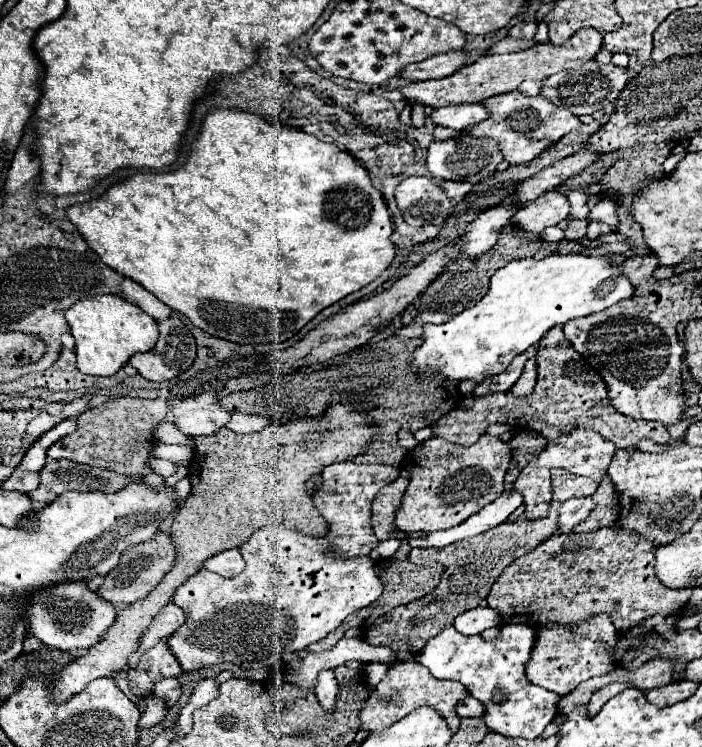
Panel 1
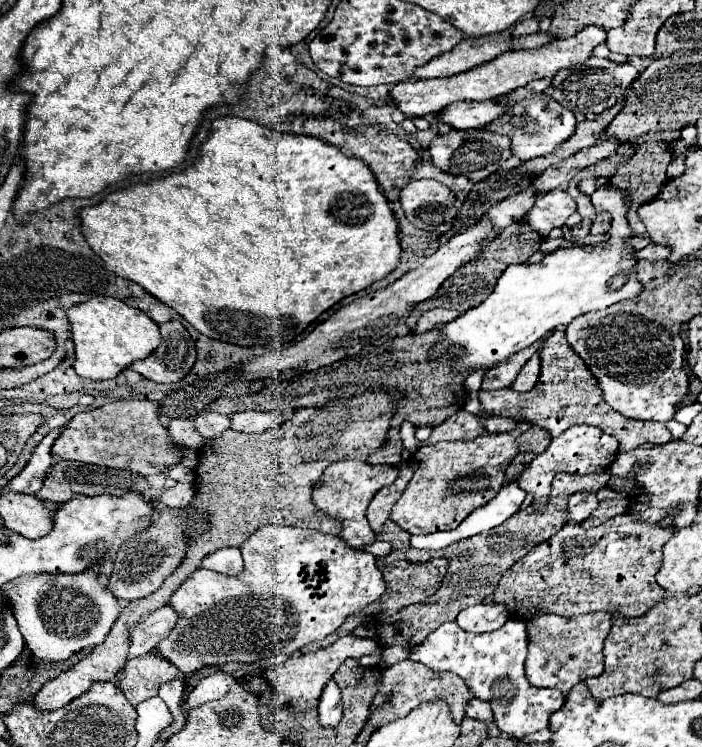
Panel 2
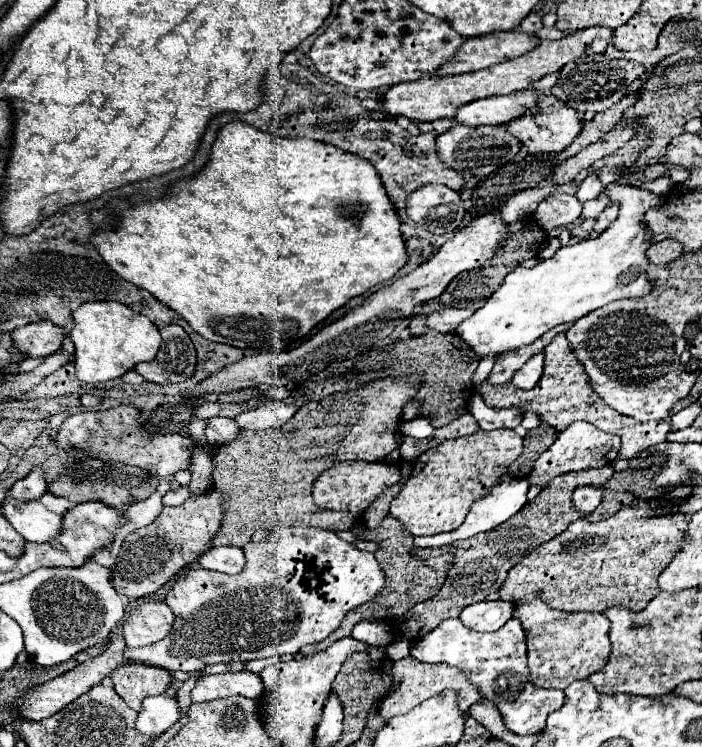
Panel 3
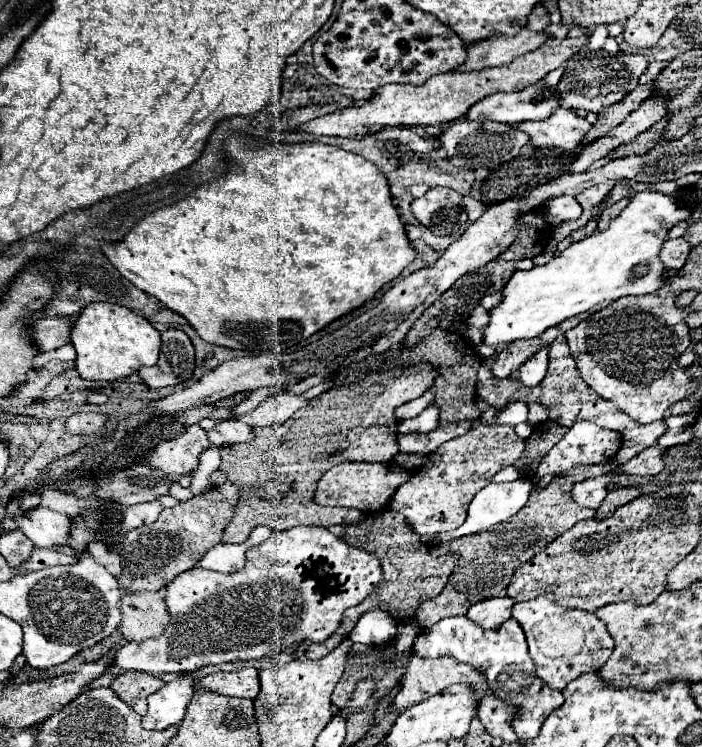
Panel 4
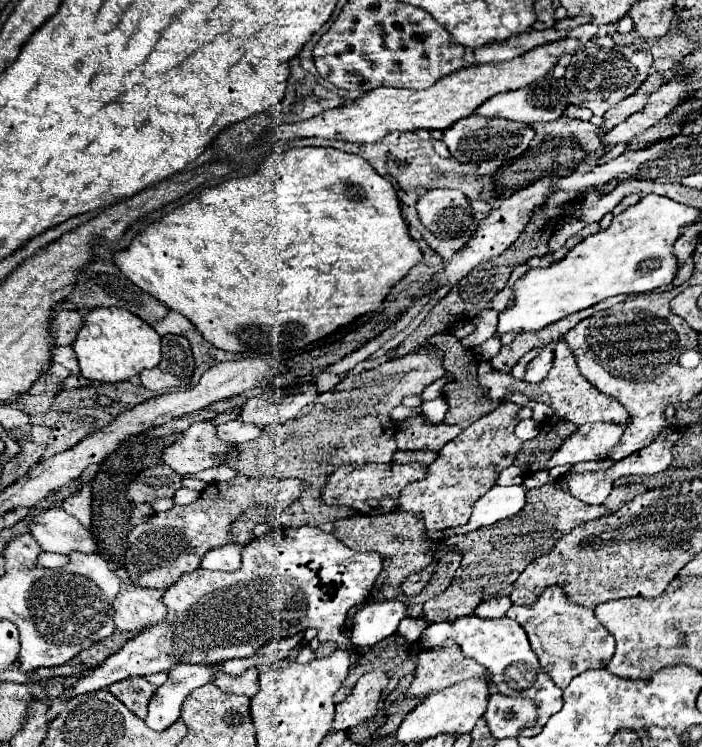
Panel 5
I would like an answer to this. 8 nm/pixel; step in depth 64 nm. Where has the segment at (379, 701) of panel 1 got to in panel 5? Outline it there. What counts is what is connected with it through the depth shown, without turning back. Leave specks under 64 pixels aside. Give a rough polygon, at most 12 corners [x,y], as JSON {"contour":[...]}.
{"contour":[[448,640],[418,654],[404,700],[422,700],[464,678],[484,666]]}

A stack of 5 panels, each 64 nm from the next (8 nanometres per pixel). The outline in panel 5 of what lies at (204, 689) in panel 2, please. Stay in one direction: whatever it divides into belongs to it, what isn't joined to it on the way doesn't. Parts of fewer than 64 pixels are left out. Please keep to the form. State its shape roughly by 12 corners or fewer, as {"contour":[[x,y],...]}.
{"contour":[[258,670],[244,676],[216,676],[222,692],[254,696],[258,692]]}

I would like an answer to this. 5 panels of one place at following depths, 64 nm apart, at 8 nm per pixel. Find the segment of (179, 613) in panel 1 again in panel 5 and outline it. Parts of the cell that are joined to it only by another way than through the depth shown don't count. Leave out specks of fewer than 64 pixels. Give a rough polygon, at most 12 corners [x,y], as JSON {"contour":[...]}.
{"contour":[[128,586],[116,598],[116,626],[142,632],[164,620],[158,590]]}

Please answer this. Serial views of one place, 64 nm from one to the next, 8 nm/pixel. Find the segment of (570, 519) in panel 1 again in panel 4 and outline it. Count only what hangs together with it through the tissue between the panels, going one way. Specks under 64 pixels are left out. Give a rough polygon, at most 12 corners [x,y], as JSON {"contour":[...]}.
{"contour":[[612,474],[574,484],[574,502],[598,508]]}

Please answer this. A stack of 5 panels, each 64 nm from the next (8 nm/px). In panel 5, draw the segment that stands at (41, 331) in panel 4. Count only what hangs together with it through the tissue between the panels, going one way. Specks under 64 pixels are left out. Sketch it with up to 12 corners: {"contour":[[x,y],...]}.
{"contour":[[60,308],[52,316],[56,346],[74,342],[82,314]]}

